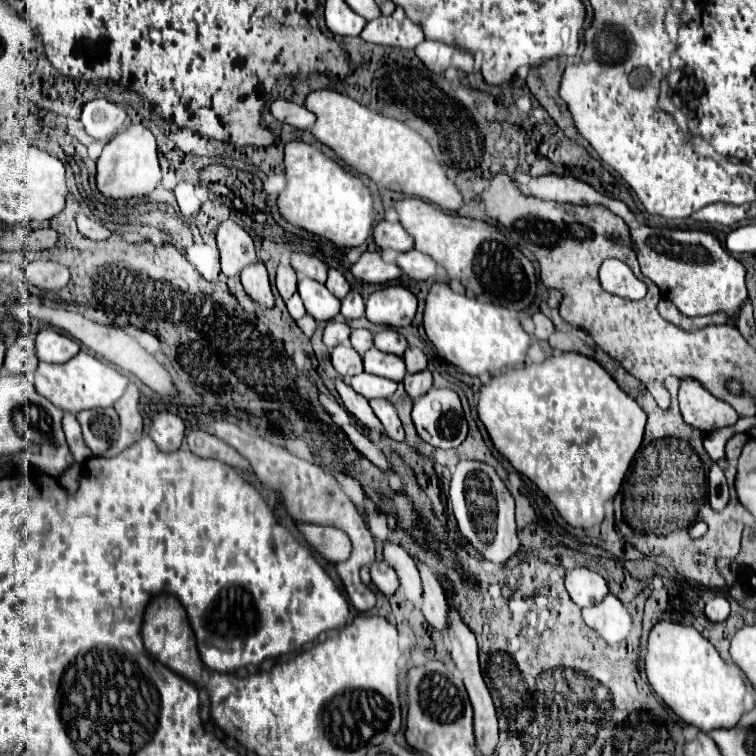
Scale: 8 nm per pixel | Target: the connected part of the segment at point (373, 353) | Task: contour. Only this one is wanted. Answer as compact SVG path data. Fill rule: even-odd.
M370 348L362 360L364 360L364 370L374 374L374 376L384 376L384 378L394 380L394 382L404 380L406 368L404 368L404 360L400 356Z

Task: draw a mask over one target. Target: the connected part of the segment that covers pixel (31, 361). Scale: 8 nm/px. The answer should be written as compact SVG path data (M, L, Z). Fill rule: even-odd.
M20 336L12 346L6 350L4 370L10 374L32 374L38 366L34 336Z

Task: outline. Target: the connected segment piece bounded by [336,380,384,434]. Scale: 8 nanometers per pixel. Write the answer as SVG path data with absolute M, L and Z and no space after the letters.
M340 380L336 382L336 390L338 390L338 394L340 394L340 398L342 398L344 406L346 406L346 410L348 410L364 428L368 428L370 434L382 434L382 432L384 432L382 426L380 426L380 420L374 416L368 400L366 400L364 396L356 394L348 384L344 384L344 382L340 382Z

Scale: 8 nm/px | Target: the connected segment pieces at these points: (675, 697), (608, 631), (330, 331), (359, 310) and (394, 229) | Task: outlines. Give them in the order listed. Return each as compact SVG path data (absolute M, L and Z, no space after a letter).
M660 620L648 636L646 676L652 690L674 710L686 724L698 726L702 732L716 728L732 728L744 712L746 686L740 674L732 674L716 648L692 626Z
M608 594L608 598L596 606L584 608L582 618L586 626L596 630L608 644L622 642L632 626L626 606L614 594Z
M336 320L328 322L328 326L326 326L326 330L324 330L324 344L326 344L330 350L332 350L334 346L338 346L338 344L348 342L348 338L350 338L350 326L348 326L348 324L336 322Z
M352 290L342 300L342 316L348 318L348 320L354 320L354 318L362 318L364 316L364 300L362 300L362 296L356 290Z
M378 222L374 228L374 242L378 248L392 248L396 252L408 252L414 244L410 234L398 222Z

